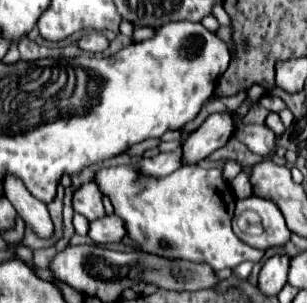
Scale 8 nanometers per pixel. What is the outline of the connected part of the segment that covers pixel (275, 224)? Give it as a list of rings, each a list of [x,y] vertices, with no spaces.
[[[249,196],[245,200],[237,200],[235,220],[243,210],[255,210],[263,218],[263,228],[265,228],[265,232],[261,236],[247,236],[235,226],[235,234],[243,242],[247,242],[249,246],[259,248],[259,250],[267,250],[273,246],[285,246],[291,240],[291,232],[283,220],[283,214],[279,212],[279,208],[271,200],[265,200],[259,196]]]

